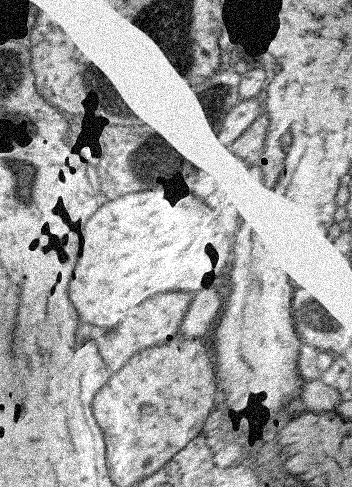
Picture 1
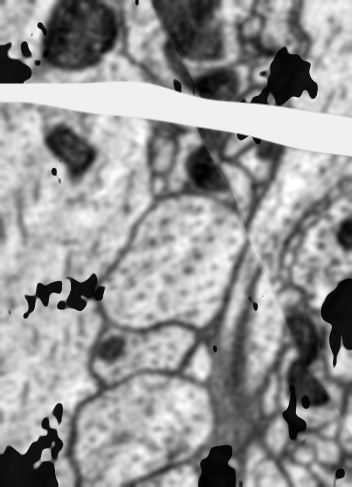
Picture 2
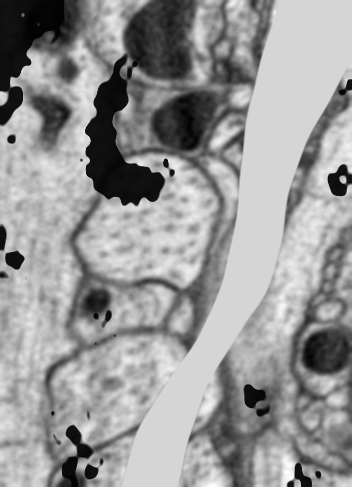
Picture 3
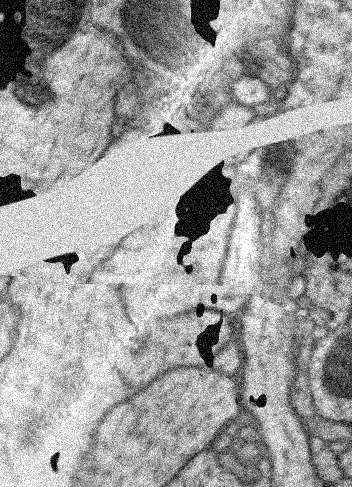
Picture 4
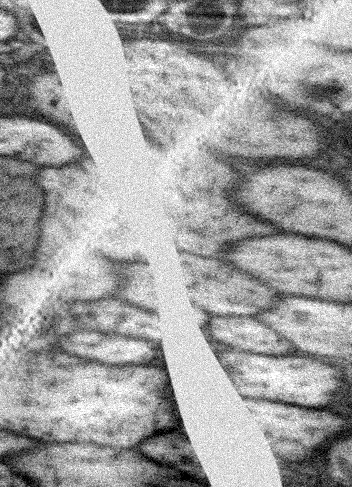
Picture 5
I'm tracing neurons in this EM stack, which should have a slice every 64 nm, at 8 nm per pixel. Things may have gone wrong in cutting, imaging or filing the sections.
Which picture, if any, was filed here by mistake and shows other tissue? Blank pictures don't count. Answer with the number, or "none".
5

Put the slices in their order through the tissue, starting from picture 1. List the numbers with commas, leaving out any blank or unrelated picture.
1, 3, 2, 4

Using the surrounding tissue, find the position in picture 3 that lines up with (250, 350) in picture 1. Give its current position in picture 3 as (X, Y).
(248, 367)

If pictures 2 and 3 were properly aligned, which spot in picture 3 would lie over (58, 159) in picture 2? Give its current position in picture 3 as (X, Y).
(37, 113)

